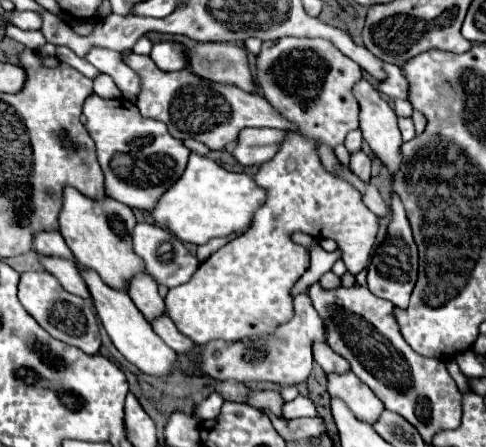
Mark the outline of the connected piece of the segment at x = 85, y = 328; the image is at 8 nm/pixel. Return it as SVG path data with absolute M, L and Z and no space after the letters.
M30 271L22 273L20 285L18 285L18 299L22 307L36 319L36 323L48 331L54 339L78 347L88 355L96 355L102 341L100 341L100 329L98 329L98 319L90 307L90 303L78 295L72 295L60 287L60 283L46 271Z

